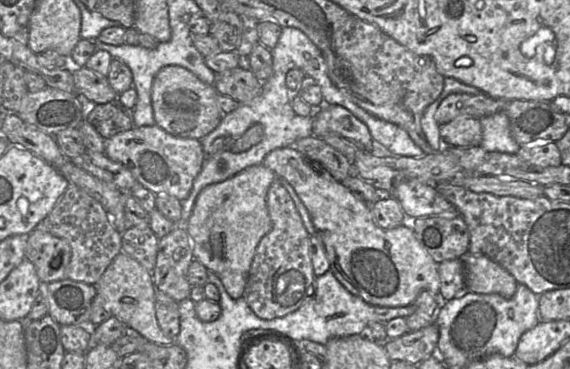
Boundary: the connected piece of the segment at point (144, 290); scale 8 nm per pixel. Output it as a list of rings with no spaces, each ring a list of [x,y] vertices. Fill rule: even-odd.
[[[121,251],[94,286],[97,295],[104,299],[105,309],[113,317],[153,343],[169,346],[175,342],[174,339],[164,335],[159,327],[155,311],[155,285],[152,274],[137,260]]]

